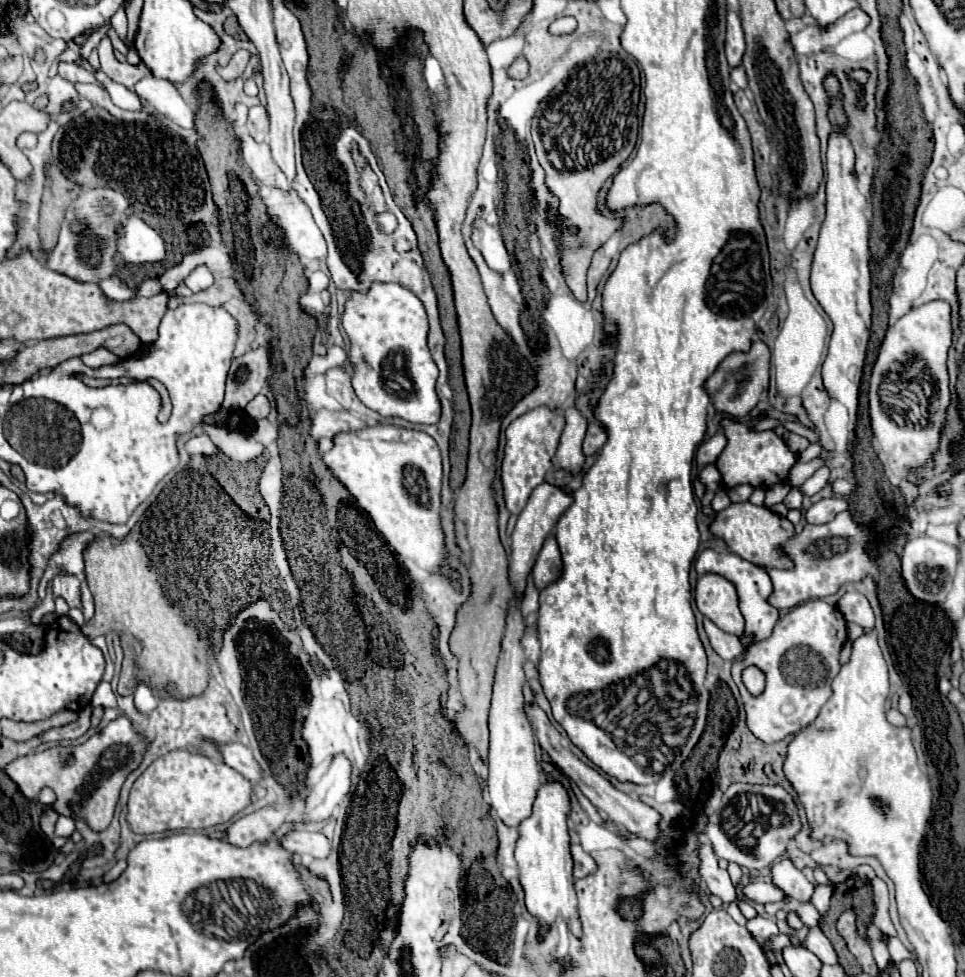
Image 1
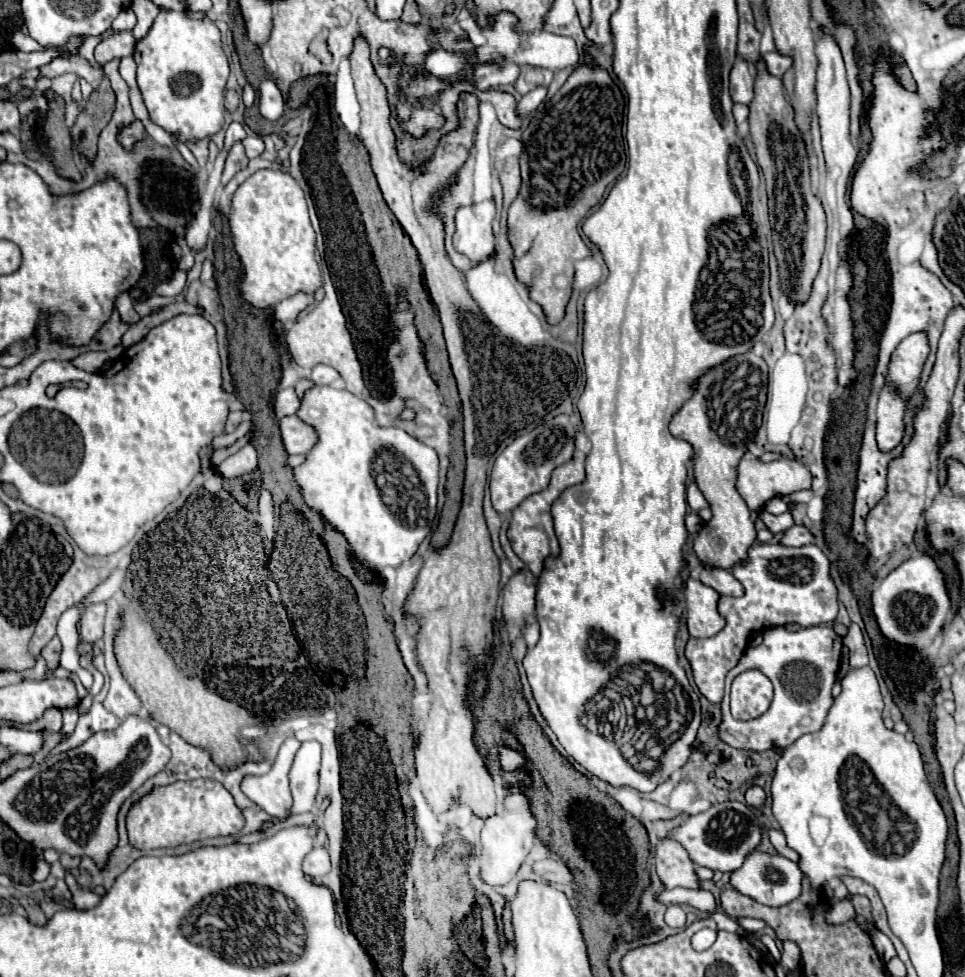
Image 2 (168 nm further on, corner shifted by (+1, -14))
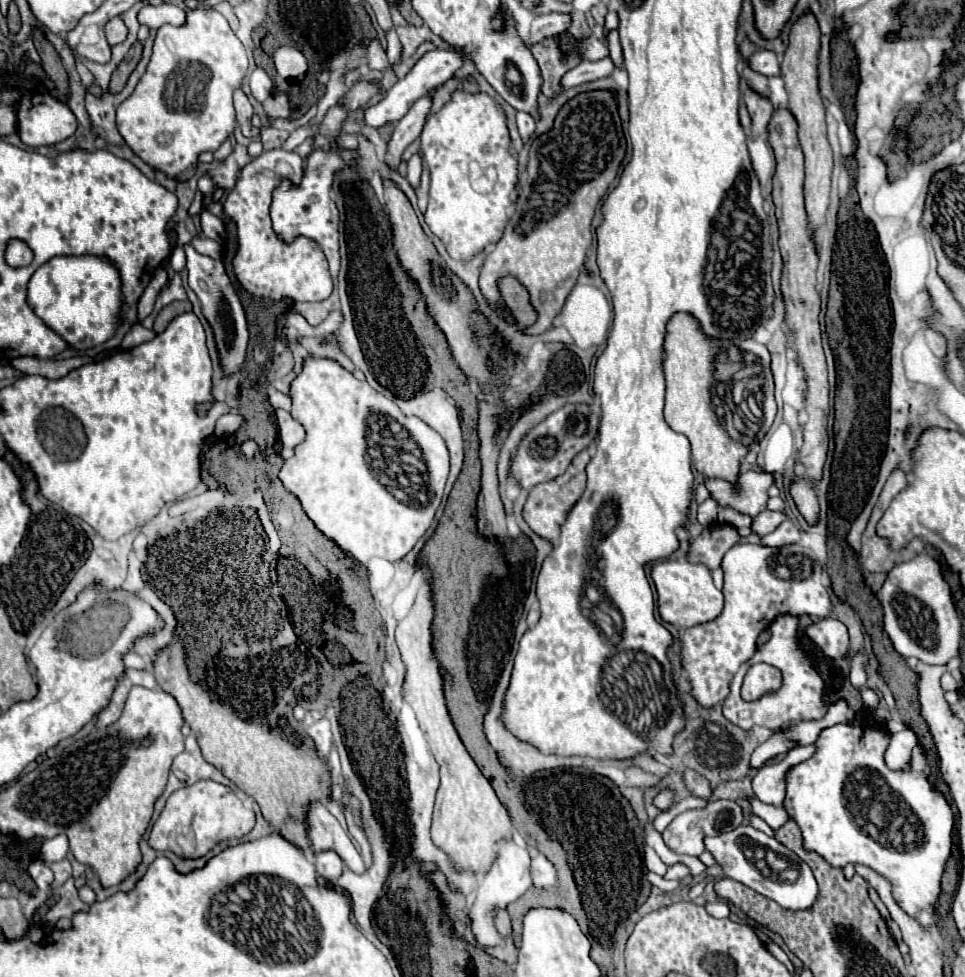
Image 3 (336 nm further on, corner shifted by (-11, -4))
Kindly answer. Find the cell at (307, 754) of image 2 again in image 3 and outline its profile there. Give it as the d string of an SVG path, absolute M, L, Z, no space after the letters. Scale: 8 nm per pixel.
M326 718L316 720L312 726L308 726L308 736L314 742L314 750L322 760L328 760L330 750L332 750L332 732L330 732L330 724Z

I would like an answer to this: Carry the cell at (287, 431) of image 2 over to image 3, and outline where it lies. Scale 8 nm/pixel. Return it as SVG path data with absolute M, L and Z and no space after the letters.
M276 410L276 420L284 448L296 448L300 442L304 442L304 426L300 426L300 422L296 422L288 410Z

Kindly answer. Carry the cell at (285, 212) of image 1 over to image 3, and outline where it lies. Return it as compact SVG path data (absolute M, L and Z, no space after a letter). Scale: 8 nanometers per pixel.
M280 148L262 152L256 160L252 160L248 166L242 168L240 180L236 182L234 190L224 200L224 214L230 220L234 220L238 226L238 252L234 258L234 272L238 276L238 282L246 288L246 292L254 296L272 298L272 300L292 298L294 302L322 302L332 292L332 276L330 276L324 254L320 254L320 246L316 246L312 238L296 238L296 242L280 242L280 238L276 238L276 232L272 230L272 218L268 214L272 204L272 190L284 178L288 178L290 182L300 182L302 170L304 166L300 166L300 156L294 152L286 152Z

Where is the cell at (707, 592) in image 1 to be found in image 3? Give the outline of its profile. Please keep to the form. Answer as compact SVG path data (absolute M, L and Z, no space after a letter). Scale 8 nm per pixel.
M658 562L652 566L652 580L658 590L658 608L664 622L670 622L678 628L690 628L696 624L710 622L722 614L724 608L724 596L714 586L712 572L704 564L692 564L692 562Z

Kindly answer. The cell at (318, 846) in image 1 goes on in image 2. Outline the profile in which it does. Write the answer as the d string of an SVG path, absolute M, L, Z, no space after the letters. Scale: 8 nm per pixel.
M316 848L312 850L306 860L304 860L304 872L308 876L312 876L316 882L326 876L330 872L330 860L328 860L328 852L324 848Z

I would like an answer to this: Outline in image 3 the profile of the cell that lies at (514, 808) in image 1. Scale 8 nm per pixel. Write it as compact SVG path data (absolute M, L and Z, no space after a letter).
M502 838L496 844L496 858L490 866L490 870L484 876L484 882L478 890L478 896L470 908L470 916L472 916L472 928L474 934L478 938L478 944L488 948L488 946L496 946L502 942L502 936L498 934L498 930L494 928L494 910L496 908L506 908L510 902L514 902L516 898L520 898L528 888L532 886L532 878L530 878L530 852L528 852L528 844L520 842L518 838Z

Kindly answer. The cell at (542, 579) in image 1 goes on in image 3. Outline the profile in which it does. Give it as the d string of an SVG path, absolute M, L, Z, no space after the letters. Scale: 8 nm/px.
M584 450L580 454L576 454L576 458L570 462L568 470L554 478L552 482L544 482L540 486L534 486L528 494L528 500L524 504L524 510L522 510L522 516L524 520L528 522L528 526L532 528L534 534L538 534L540 538L556 544L558 542L558 536L560 536L560 522L564 520L566 512L572 508L572 504L580 498L580 494L584 492L584 486L586 486L586 464L590 460L590 454Z

